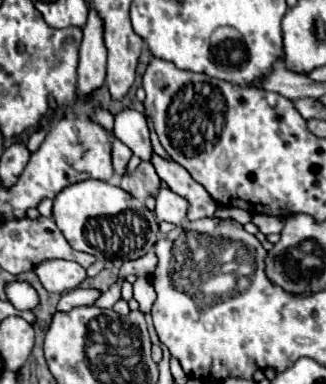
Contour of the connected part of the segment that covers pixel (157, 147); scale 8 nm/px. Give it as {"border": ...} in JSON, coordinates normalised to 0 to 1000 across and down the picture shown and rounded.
{"border":[[[448,305],[451,323],[460,339],[460,365],[466,372],[466,383],[475,398],[482,398],[488,406],[525,417],[512,396],[500,388],[497,378],[488,370],[485,354],[469,333],[466,313],[457,305]]]}

